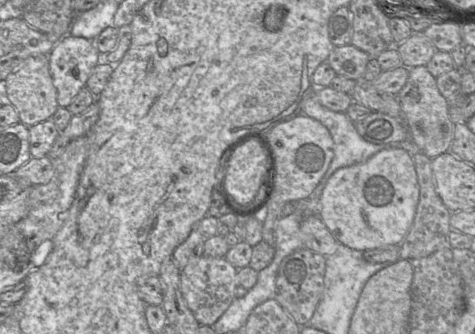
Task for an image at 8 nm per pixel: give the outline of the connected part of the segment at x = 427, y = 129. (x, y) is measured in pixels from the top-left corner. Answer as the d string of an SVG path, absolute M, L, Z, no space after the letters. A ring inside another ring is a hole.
M426 65L409 68L406 84L395 94L411 140L418 151L431 159L449 151L454 136L454 123L449 118L448 100L440 93L436 78L428 71Z

